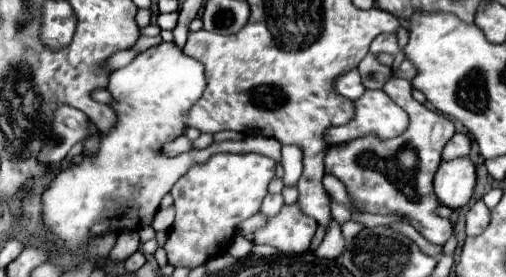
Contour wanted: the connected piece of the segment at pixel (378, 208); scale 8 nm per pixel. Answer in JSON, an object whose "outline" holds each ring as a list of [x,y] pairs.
{"outline":[[[391,78],[383,86],[383,92],[389,98],[393,98],[393,102],[409,114],[409,126],[407,126],[407,130],[403,134],[399,134],[395,138],[387,138],[387,140],[381,140],[375,134],[371,134],[371,136],[355,138],[351,142],[345,142],[345,144],[339,144],[339,146],[331,146],[327,150],[327,154],[325,154],[325,172],[327,174],[335,174],[347,186],[347,194],[349,194],[353,206],[357,210],[369,212],[369,214],[397,214],[397,216],[403,216],[429,242],[433,242],[433,244],[445,244],[449,240],[451,232],[453,232],[453,225],[449,219],[440,217],[436,212],[436,208],[440,204],[433,193],[433,178],[441,163],[441,152],[443,152],[445,144],[455,134],[455,126],[442,113],[429,110],[427,106],[419,104],[412,96],[411,82],[409,80]]]}

